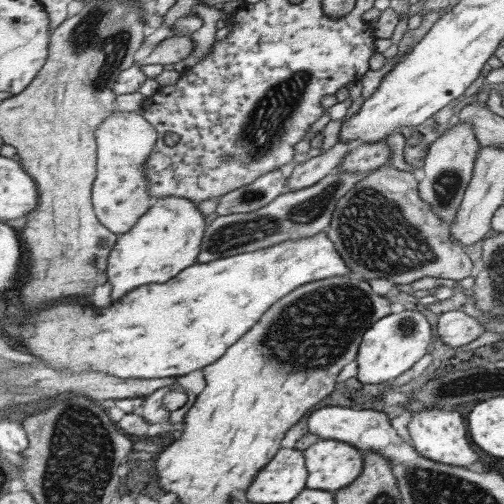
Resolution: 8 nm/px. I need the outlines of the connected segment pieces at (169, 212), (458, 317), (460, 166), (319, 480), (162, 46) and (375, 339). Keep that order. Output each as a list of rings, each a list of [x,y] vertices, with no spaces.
[[[165,196],[164,199],[157,199],[155,206],[152,206],[140,218],[140,222],[132,231],[119,236],[117,244],[112,250],[108,260],[108,280],[112,285],[110,298],[113,298],[113,302],[117,302],[117,300],[121,300],[125,295],[128,295],[129,292],[133,292],[145,284],[167,282],[175,279],[186,268],[192,267],[200,258],[207,229],[205,214],[197,202],[179,196]]]
[[[459,310],[443,312],[438,316],[437,334],[445,346],[461,346],[475,340],[487,329]]]
[[[463,121],[447,128],[443,135],[439,135],[429,148],[424,158],[423,179],[417,182],[417,191],[425,203],[429,203],[431,211],[443,219],[448,226],[453,223],[455,211],[459,207],[464,188],[467,186],[473,172],[473,162],[479,152],[480,144],[471,132],[471,123]]]
[[[321,439],[303,452],[310,490],[335,492],[351,483],[363,469],[363,454],[348,443]]]
[[[189,35],[166,38],[156,45],[150,55],[139,64],[177,64],[189,57],[195,49],[195,40]]]
[[[403,310],[382,316],[364,332],[360,340],[355,358],[355,379],[363,384],[377,384],[392,380],[405,370],[414,368],[417,360],[429,352],[430,334],[428,320],[419,311]]]

